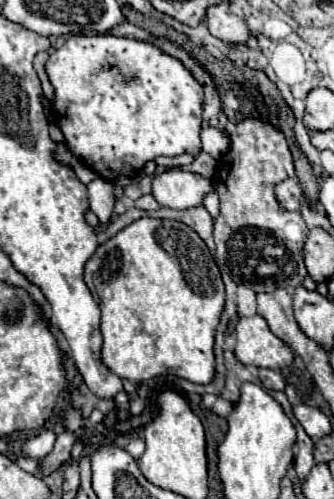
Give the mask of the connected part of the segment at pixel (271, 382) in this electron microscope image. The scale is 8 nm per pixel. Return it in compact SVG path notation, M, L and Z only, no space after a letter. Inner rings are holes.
M260 370L260 380L266 390L284 390L284 378L278 370Z

